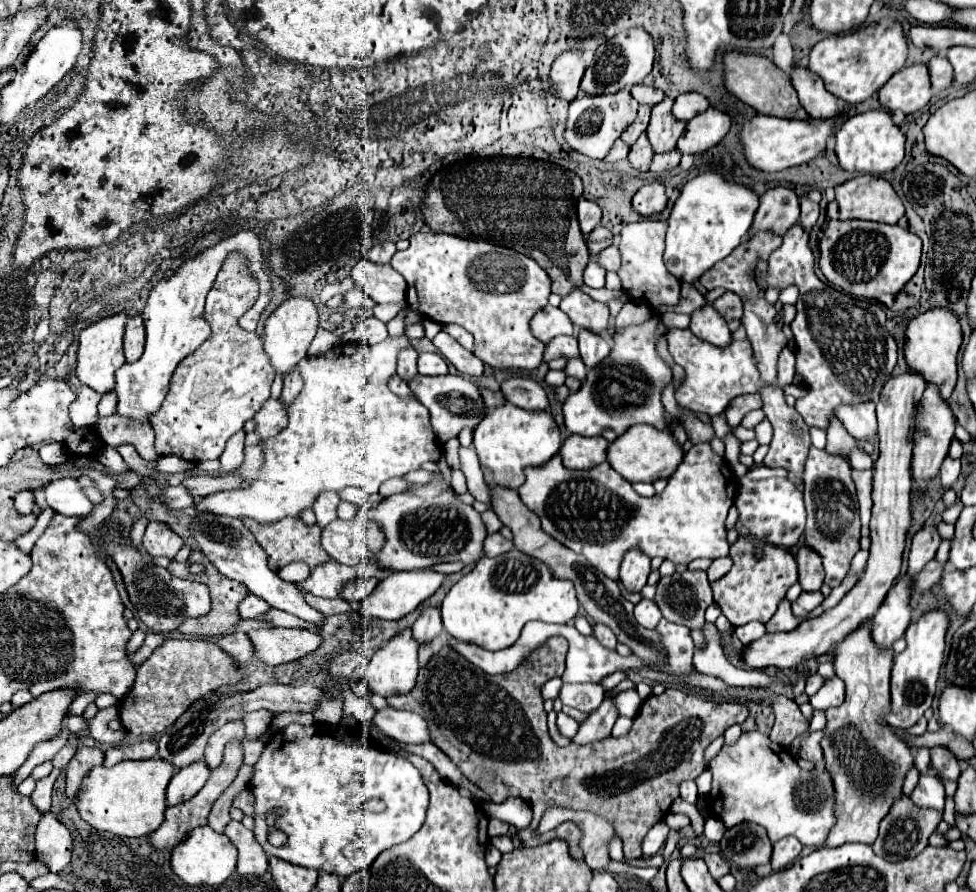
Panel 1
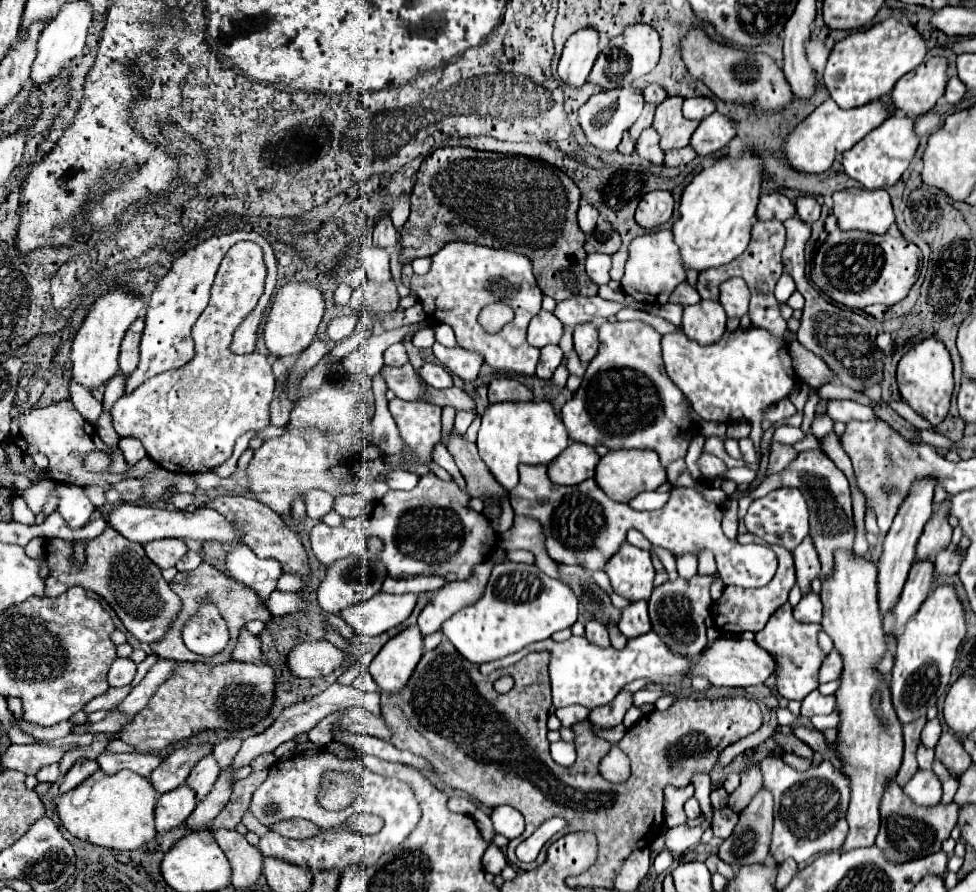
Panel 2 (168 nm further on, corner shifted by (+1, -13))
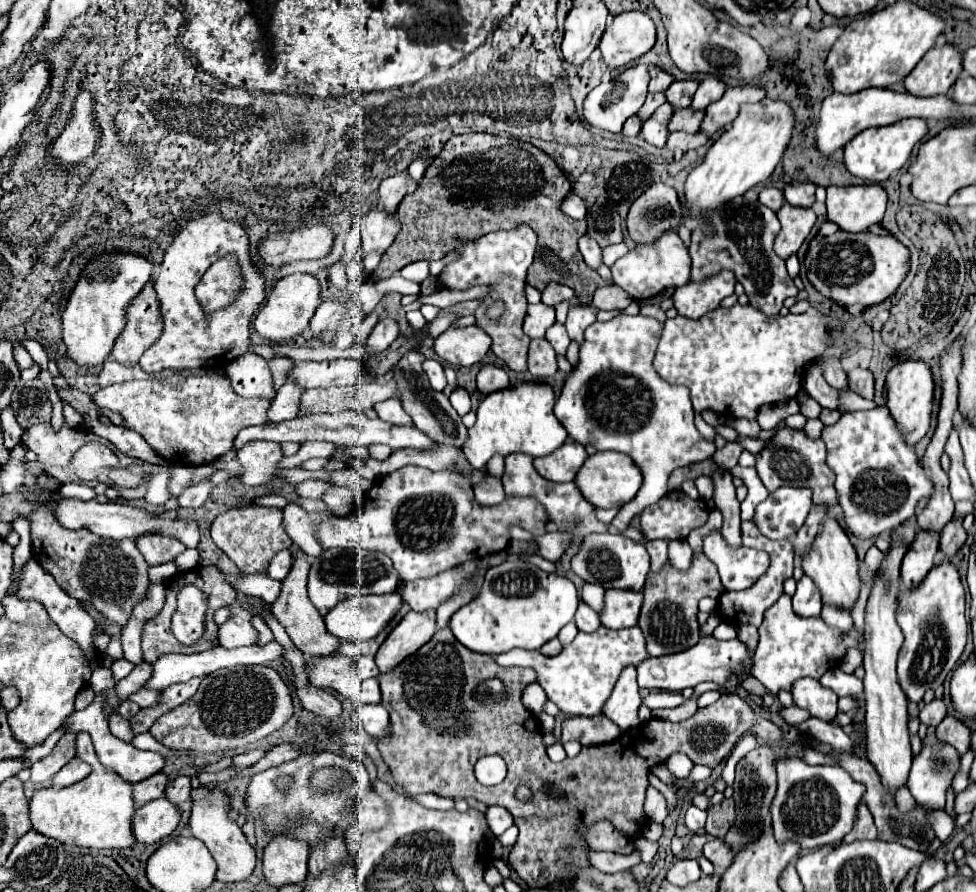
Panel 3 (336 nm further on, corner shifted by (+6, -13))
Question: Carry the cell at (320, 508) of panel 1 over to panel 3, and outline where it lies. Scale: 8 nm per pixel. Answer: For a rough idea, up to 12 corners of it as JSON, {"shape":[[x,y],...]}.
{"shape":[[307,480],[297,486],[301,498],[319,500],[327,482]]}

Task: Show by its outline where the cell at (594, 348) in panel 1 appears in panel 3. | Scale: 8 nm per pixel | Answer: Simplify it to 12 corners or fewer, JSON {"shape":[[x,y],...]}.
{"shape":[[593,306],[569,308],[569,338],[581,346],[583,332],[595,322]]}

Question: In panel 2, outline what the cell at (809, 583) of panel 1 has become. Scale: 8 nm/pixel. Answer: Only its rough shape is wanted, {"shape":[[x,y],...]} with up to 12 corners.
{"shape":[[804,538],[792,554],[796,582],[808,592],[810,582],[820,574],[812,538]]}

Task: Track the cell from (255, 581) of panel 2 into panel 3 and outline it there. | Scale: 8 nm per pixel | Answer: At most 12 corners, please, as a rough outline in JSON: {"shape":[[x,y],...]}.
{"shape":[[291,552],[269,560],[267,576],[283,580],[291,570]]}

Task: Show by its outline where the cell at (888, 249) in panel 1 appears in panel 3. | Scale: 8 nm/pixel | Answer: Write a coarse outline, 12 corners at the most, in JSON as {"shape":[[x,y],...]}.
{"shape":[[837,230],[807,278],[841,306],[897,292],[909,254],[893,234]]}

